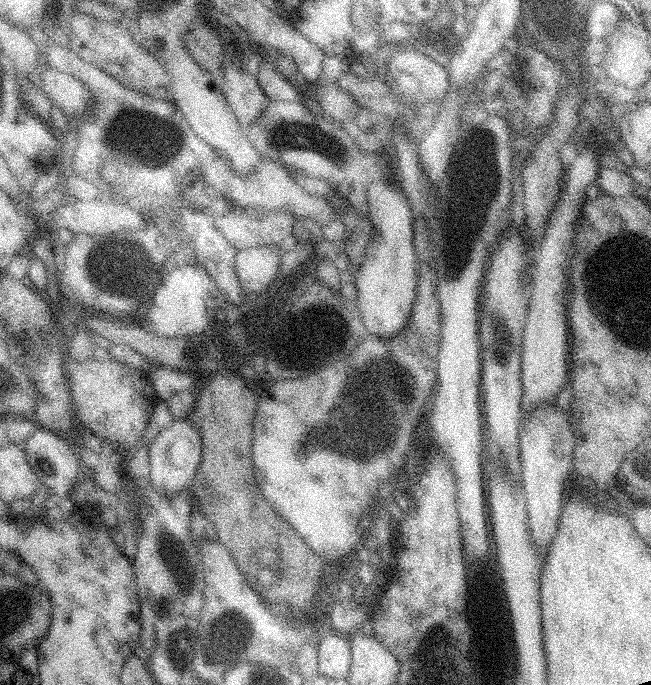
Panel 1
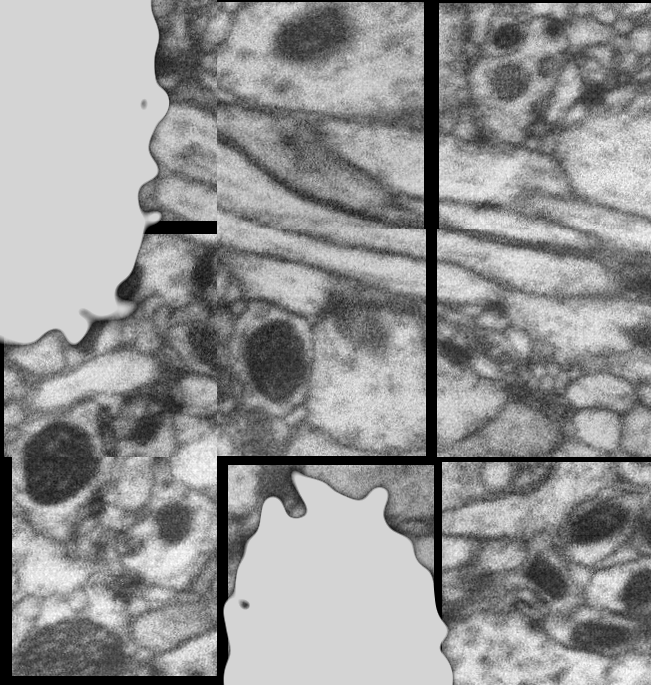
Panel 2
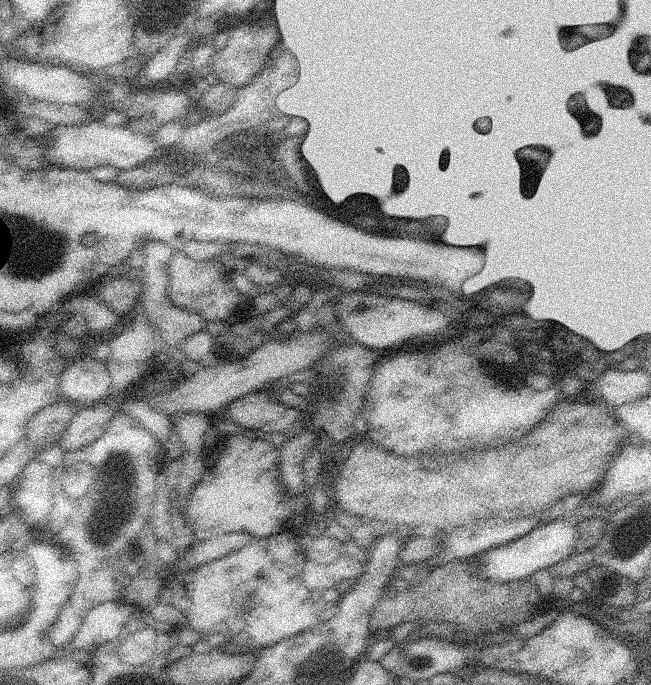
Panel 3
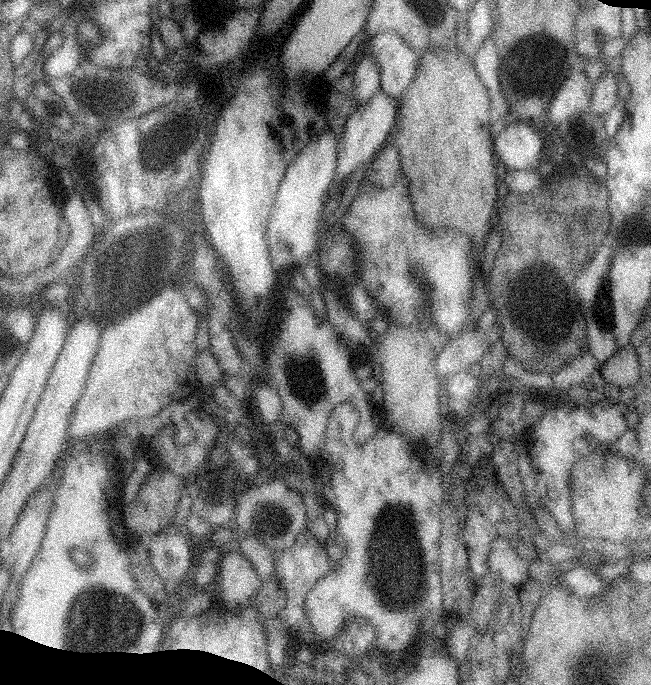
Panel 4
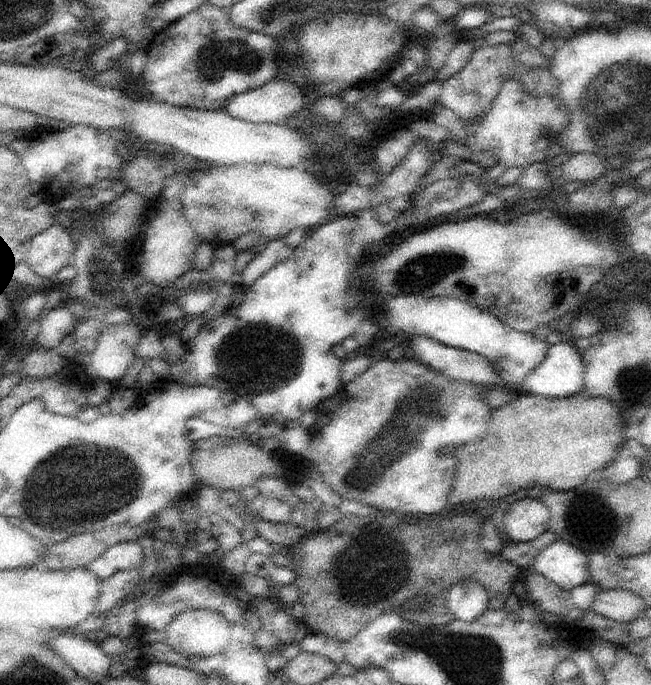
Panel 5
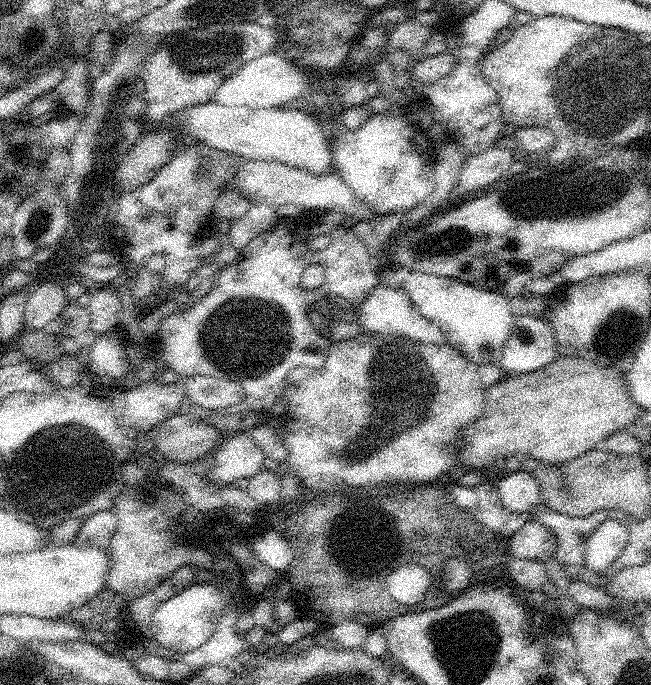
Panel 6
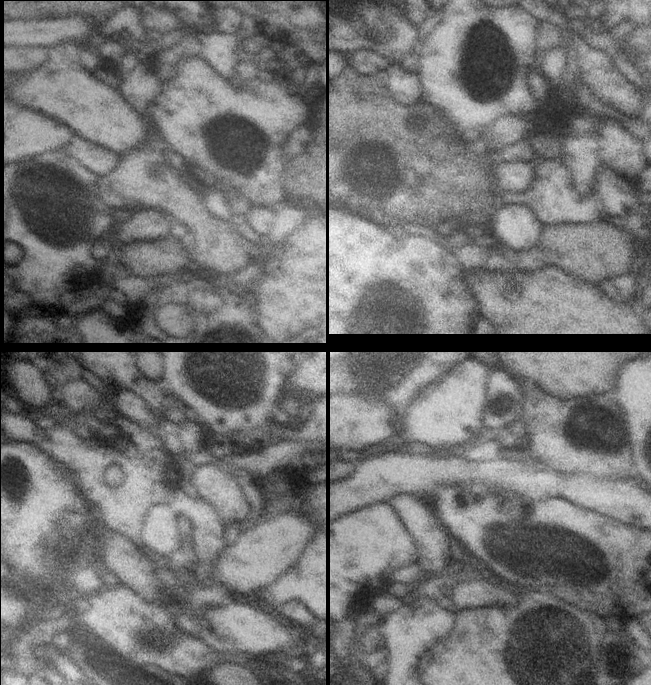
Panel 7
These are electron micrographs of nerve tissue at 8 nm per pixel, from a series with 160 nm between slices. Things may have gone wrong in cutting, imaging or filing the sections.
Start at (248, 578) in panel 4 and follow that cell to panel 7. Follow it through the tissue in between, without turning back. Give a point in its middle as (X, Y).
(25, 381)

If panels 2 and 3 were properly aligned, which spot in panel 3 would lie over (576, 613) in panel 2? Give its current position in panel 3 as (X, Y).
(641, 608)

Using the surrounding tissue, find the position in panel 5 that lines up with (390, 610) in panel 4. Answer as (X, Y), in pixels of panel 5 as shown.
(38, 489)

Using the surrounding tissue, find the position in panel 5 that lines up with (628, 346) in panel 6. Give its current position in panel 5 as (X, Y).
(642, 373)

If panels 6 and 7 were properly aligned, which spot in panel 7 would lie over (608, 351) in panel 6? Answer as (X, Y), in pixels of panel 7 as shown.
(590, 396)

